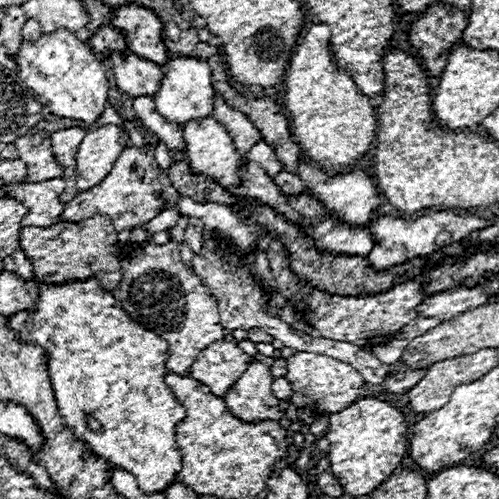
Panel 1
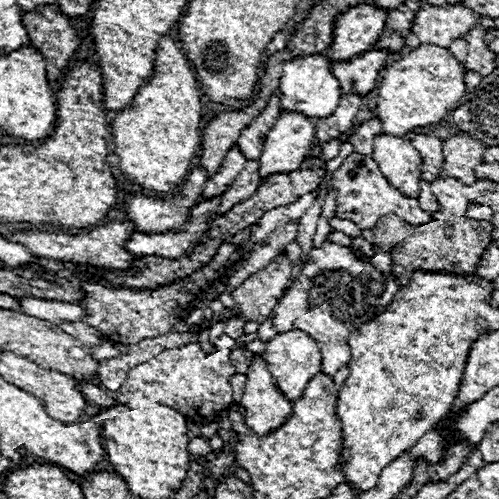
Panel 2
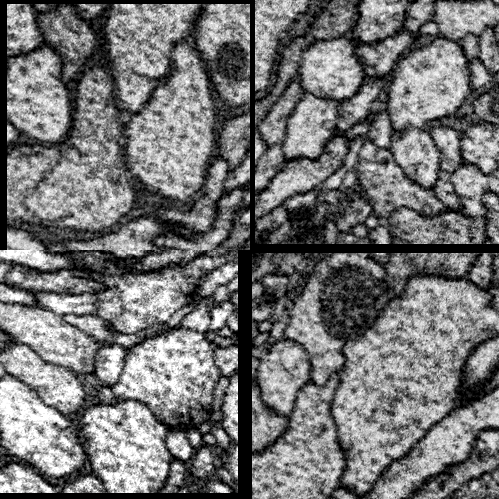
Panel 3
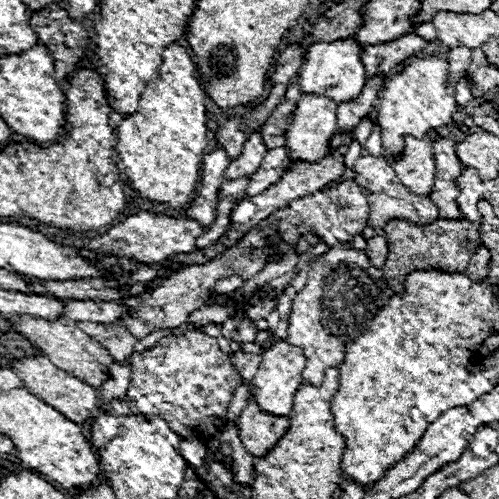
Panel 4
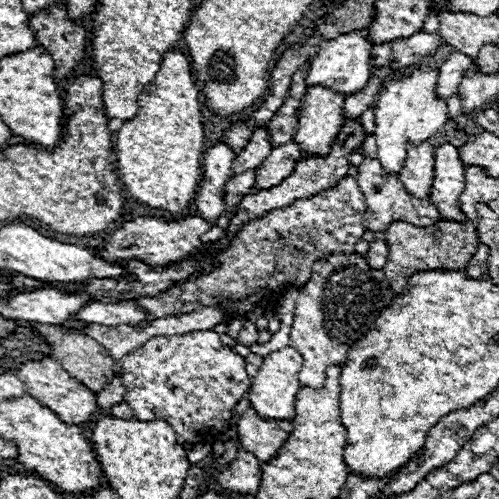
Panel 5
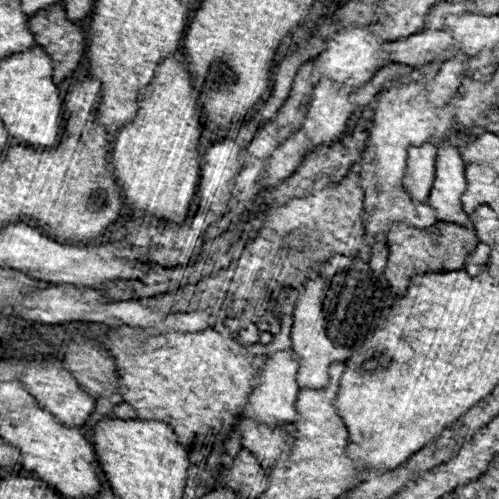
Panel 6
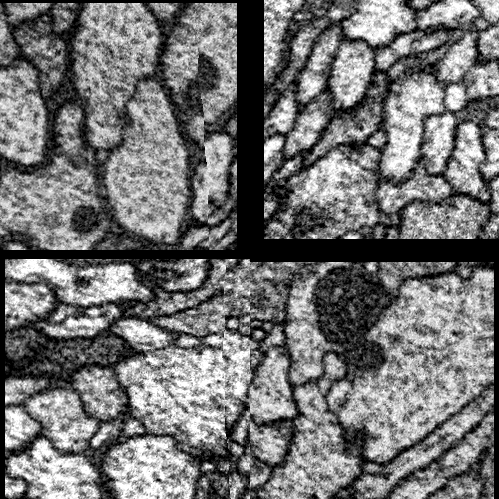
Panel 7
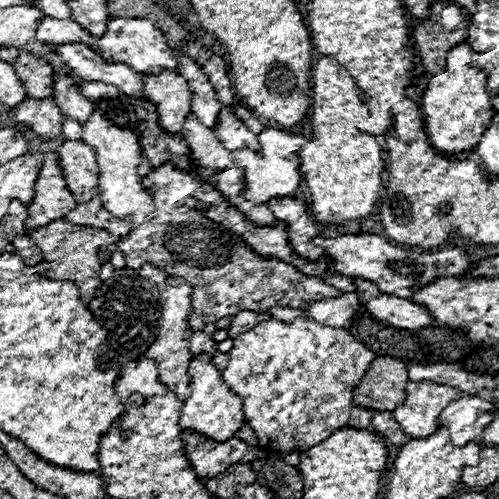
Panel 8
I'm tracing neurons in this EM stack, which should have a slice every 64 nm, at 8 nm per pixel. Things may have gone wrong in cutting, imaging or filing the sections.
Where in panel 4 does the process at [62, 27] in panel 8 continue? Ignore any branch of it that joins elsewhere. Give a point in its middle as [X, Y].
[378, 61]

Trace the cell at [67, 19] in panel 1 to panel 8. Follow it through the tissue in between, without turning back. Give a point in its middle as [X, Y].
[15, 26]

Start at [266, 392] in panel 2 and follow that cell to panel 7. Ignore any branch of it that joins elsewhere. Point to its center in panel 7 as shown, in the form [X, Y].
[269, 444]

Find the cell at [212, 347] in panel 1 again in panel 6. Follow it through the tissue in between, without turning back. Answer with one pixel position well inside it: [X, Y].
[274, 401]

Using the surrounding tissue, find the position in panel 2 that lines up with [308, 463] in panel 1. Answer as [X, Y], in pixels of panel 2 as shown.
[207, 468]

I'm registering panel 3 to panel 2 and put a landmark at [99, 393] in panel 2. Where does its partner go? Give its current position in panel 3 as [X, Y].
[98, 382]

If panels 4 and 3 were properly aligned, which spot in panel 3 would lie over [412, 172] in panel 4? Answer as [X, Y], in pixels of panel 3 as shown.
[417, 166]

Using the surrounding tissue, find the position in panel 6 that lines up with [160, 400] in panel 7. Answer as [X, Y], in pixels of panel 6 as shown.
[156, 385]

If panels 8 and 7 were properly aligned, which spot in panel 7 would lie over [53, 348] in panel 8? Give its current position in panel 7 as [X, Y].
[421, 346]

